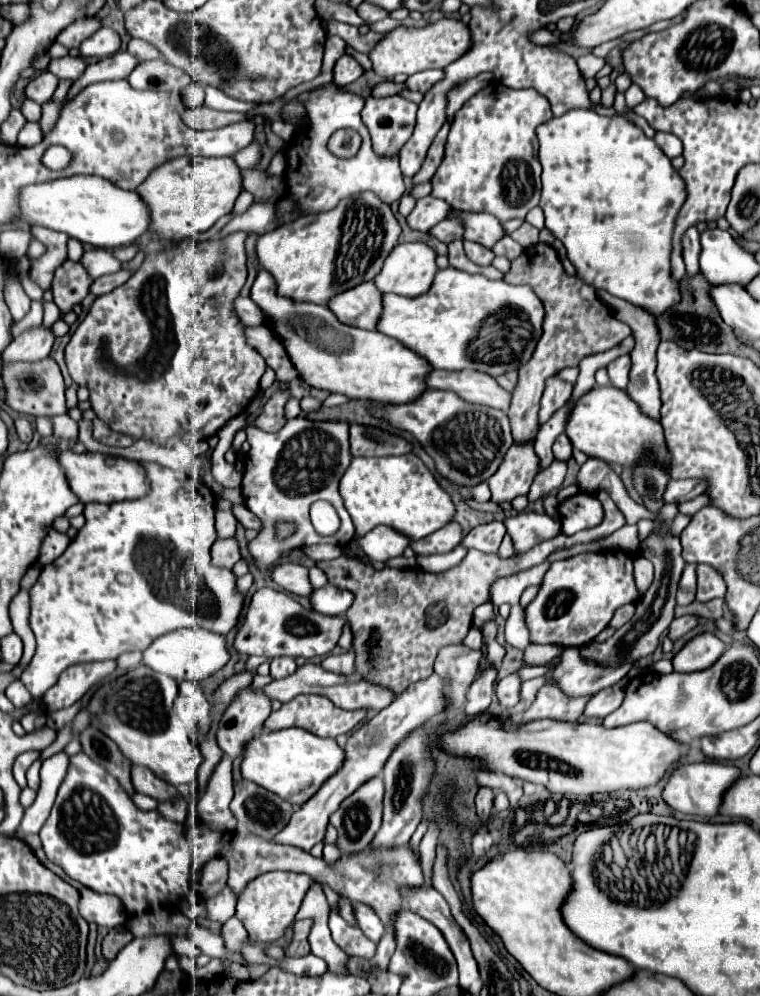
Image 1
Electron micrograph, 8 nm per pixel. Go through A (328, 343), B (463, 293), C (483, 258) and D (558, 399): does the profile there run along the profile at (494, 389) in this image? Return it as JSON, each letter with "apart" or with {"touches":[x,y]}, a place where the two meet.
{"A":{"touches":[425,377]},"B":{"touches":[467,368]},"C":"apart","D":"apart"}

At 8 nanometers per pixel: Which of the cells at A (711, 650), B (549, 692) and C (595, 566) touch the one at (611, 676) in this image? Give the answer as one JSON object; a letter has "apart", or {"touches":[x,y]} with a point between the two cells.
{"A":"apart","B":{"touches":[566,695]},"C":{"touches":[570,646]}}

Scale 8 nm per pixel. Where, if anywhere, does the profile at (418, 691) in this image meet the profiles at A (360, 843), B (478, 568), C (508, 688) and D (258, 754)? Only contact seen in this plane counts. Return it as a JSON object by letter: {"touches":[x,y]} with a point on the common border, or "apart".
{"A":{"touches":[350,795]},"B":{"touches":[413,683]},"C":"apart","D":{"touches":[326,779]}}

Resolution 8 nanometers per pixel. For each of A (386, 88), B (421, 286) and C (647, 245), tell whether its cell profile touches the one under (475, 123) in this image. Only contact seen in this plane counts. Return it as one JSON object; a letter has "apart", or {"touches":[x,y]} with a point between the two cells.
{"A":"apart","B":"apart","C":{"touches":[538,159]}}

